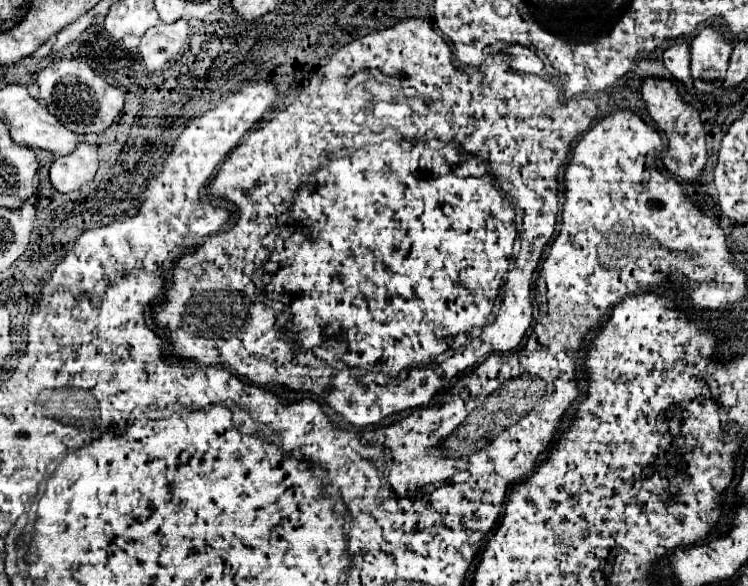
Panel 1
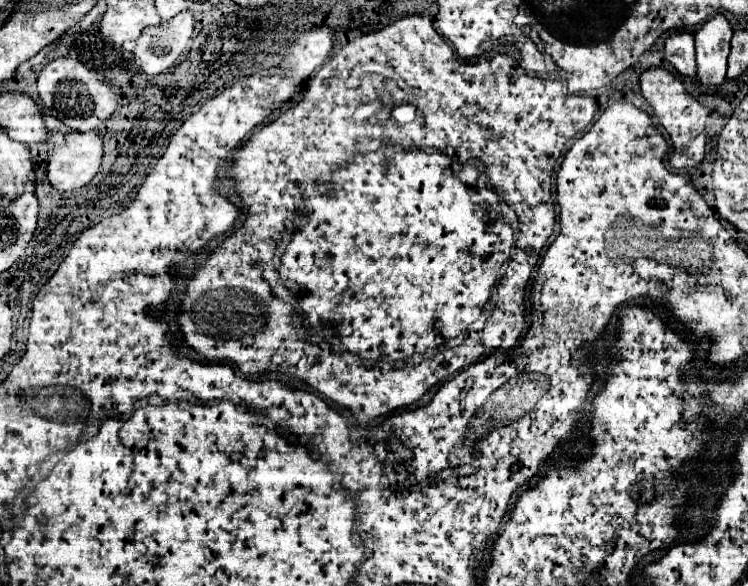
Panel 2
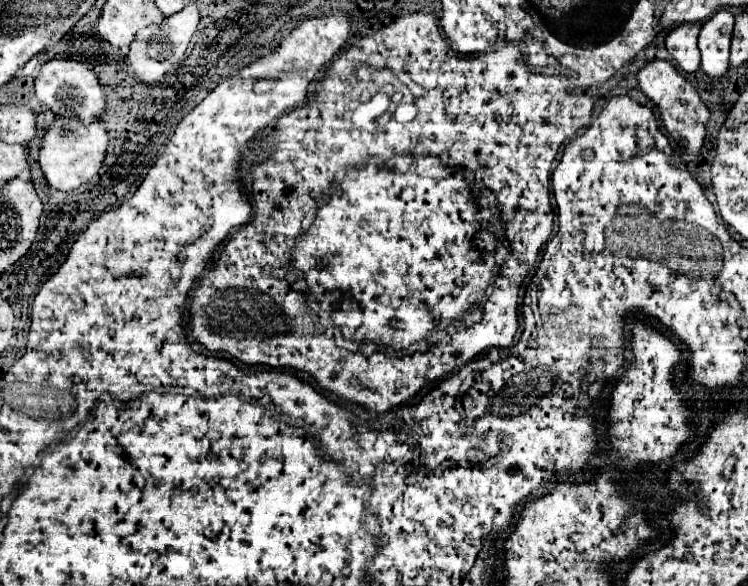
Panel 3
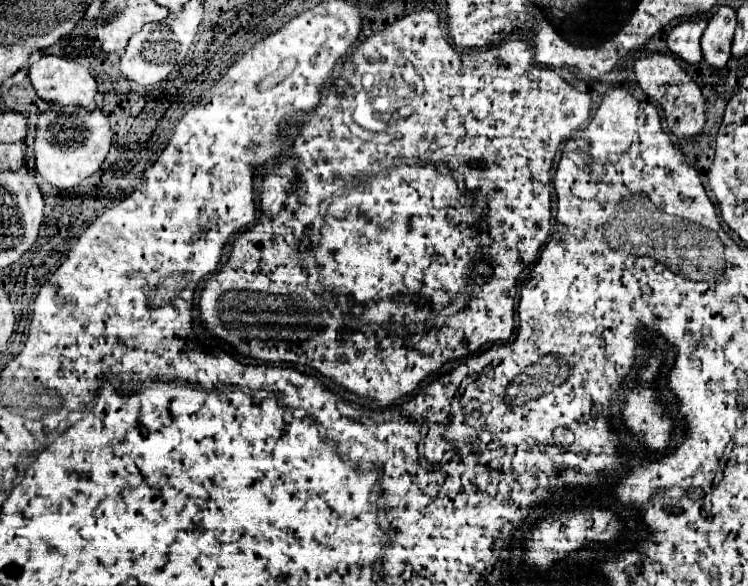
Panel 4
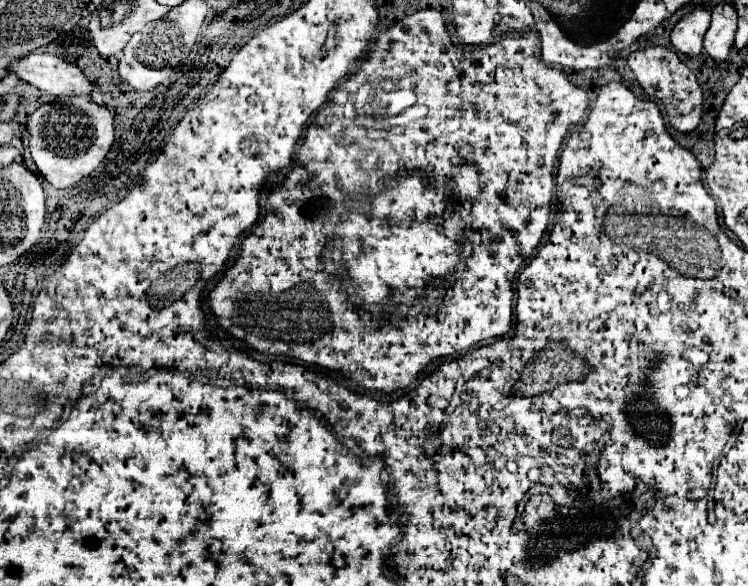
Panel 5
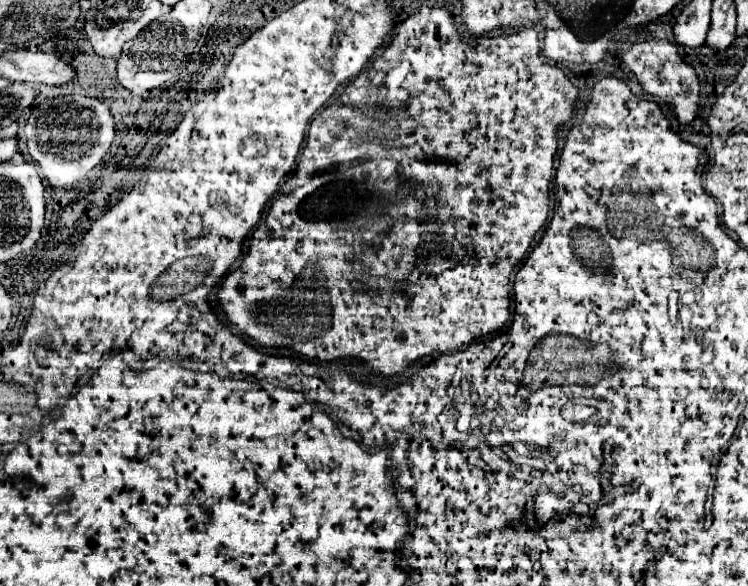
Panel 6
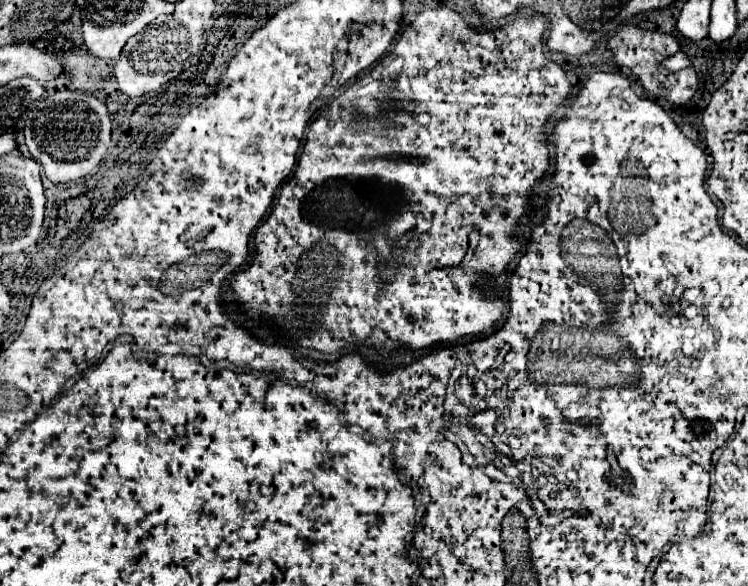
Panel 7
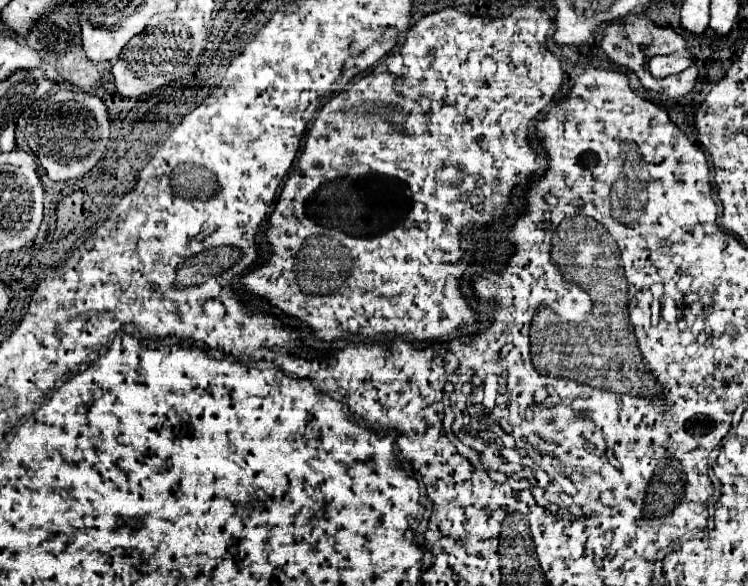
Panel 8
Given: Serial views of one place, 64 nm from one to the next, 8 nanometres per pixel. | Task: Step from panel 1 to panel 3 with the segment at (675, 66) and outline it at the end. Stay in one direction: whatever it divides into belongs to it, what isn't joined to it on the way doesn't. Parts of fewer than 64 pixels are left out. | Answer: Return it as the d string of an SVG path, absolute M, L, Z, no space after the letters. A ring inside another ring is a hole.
M682 24L666 36L666 50L684 72L696 72L700 68L700 52L696 48L698 24Z

